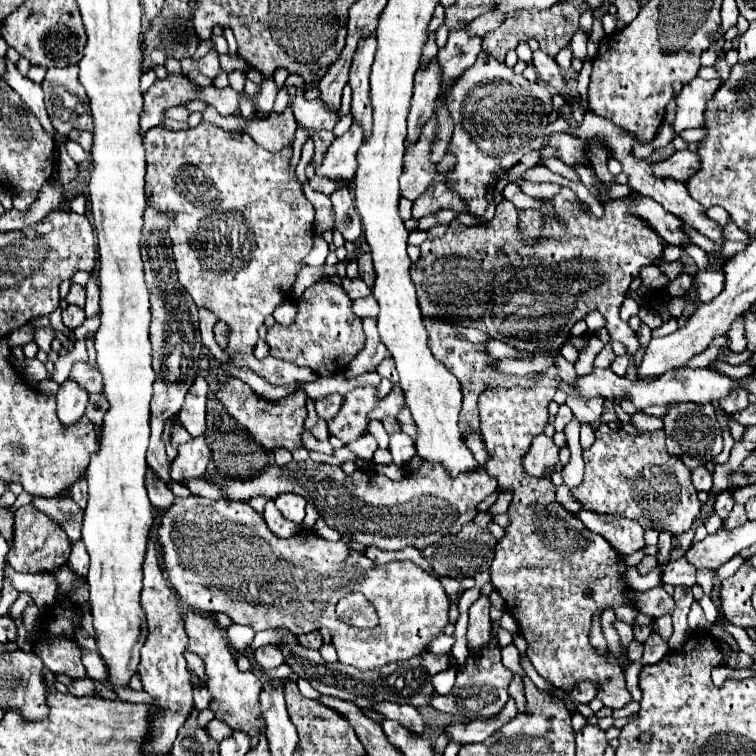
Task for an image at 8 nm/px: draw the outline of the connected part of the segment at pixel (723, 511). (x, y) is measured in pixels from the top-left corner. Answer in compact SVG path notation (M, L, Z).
M735 485L729 487L729 489L725 489L725 491L717 497L717 501L715 501L715 513L717 513L721 519L725 519L725 517L731 513L731 507L735 505L735 501L733 501L735 489L737 489Z

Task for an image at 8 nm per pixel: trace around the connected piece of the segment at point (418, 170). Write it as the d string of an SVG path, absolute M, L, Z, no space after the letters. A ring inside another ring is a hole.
M433 113L429 121L423 125L421 135L415 143L407 145L405 149L405 173L401 175L401 195L405 199L415 201L425 189L431 185L433 177L437 175L437 163L431 163L433 145L437 141L437 115Z

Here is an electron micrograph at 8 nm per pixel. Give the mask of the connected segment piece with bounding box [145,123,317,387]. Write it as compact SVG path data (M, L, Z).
M199 123L197 127L193 129L185 129L179 131L172 131L165 129L165 127L153 127L145 133L145 147L147 147L147 177L145 177L145 195L147 195L147 203L151 203L151 207L155 207L157 211L165 213L165 211L173 211L173 219L169 223L169 237L171 237L171 243L173 243L173 260L177 265L177 275L179 275L179 281L181 285L189 291L189 295L193 297L195 305L203 305L205 309L209 309L211 313L215 313L221 321L227 323L229 327L229 333L227 333L227 349L225 353L229 353L229 361L227 365L231 367L239 367L239 369L251 369L255 371L257 375L261 375L265 381L273 383L273 385L289 385L289 383L295 383L295 381L311 381L317 377L317 373L313 373L311 369L307 367L297 367L295 363L289 363L289 361L283 361L283 359L257 359L253 355L253 349L257 345L257 329L264 324L265 317L272 315L276 307L279 307L283 301L287 301L287 295L291 293L293 297L293 285L295 285L295 277L297 273L305 267L303 259L309 255L311 247L313 247L313 215L315 215L315 209L313 205L309 203L309 199L305 197L295 173L291 173L287 167L289 167L289 159L293 155L293 149L291 147L283 147L283 151L277 151L277 153L271 153L263 147L259 147L255 143L255 139L251 139L251 135L243 133L243 131L223 131L211 123Z

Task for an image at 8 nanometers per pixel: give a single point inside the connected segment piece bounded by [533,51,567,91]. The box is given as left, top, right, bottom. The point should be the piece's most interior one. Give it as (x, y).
(547, 69)

